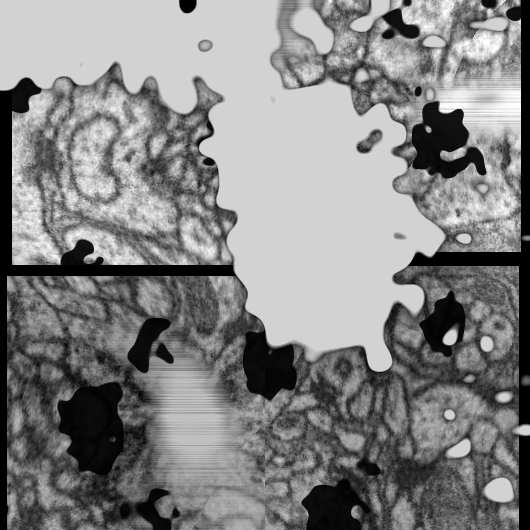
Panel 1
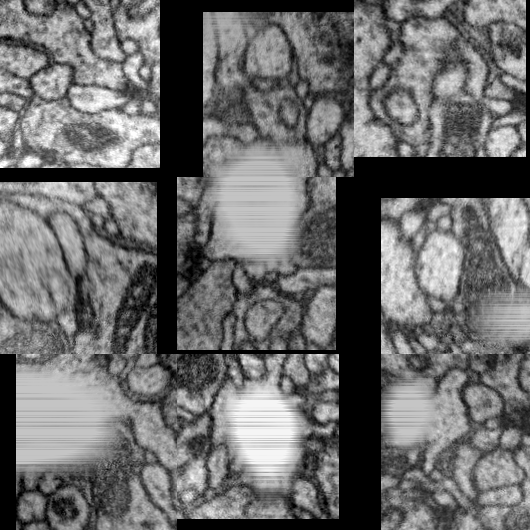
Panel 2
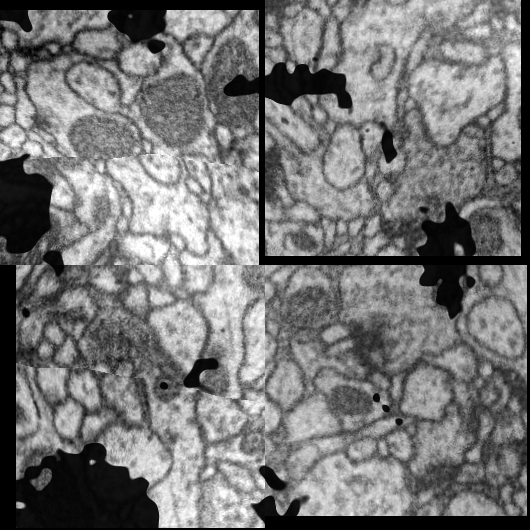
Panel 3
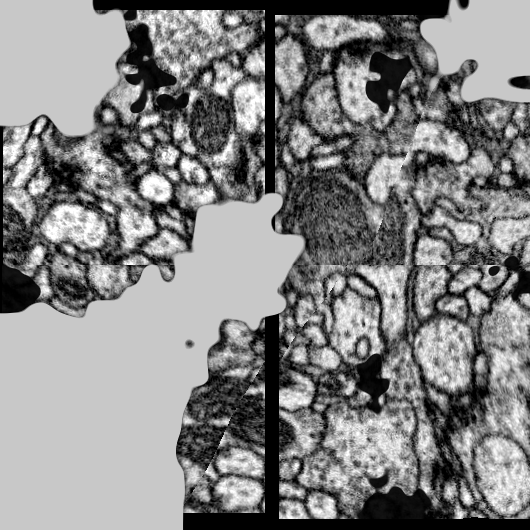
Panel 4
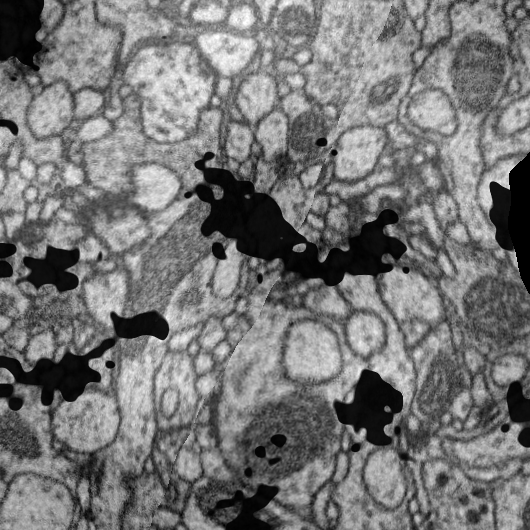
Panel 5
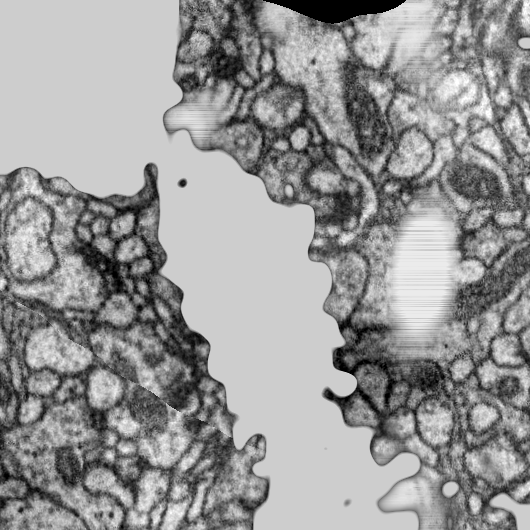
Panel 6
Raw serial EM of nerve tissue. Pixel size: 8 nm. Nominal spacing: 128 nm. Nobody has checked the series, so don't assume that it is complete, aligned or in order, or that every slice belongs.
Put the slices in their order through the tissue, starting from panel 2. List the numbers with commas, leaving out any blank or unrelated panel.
2, 1, 6, 4, 5, 3

